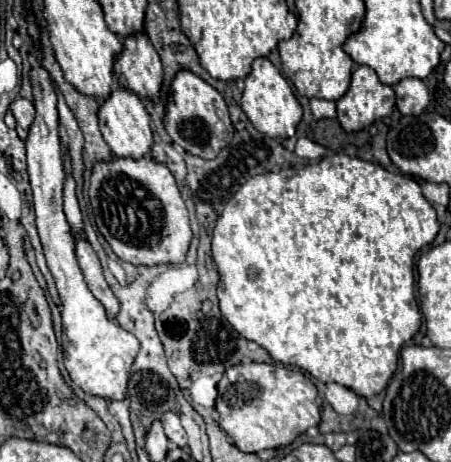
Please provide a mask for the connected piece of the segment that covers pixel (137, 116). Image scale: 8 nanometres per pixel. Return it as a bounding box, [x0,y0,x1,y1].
[99,87,153,157]

